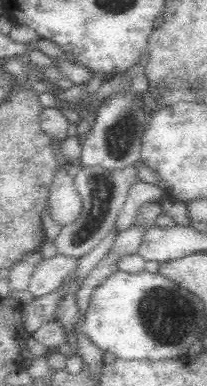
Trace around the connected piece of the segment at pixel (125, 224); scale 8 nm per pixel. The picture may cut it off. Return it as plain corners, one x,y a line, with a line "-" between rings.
137,177
129,186
125,203
118,215
117,225
122,231
134,226
137,215
142,214
141,208
151,201
162,202
168,198
165,189
155,183

